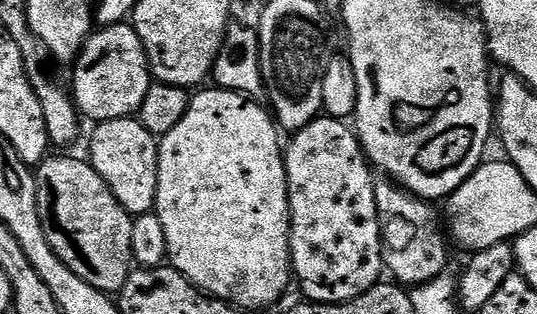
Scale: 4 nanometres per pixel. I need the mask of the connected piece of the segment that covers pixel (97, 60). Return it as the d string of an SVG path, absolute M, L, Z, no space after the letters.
M128 23L111 24L94 31L77 53L72 65L71 95L77 111L86 121L123 120L140 113L151 83L149 59L139 34Z

